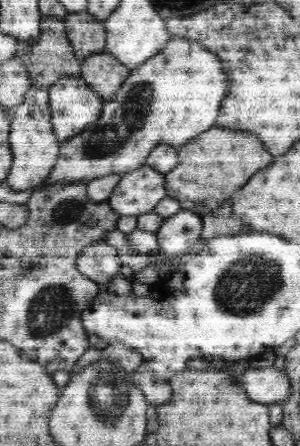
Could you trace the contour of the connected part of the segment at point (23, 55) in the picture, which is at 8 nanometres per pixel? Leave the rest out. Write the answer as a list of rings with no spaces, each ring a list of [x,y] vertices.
[[[45,16],[41,20],[40,28],[40,39],[35,44],[19,42],[16,51],[16,57],[23,62],[28,70],[32,85],[46,88],[55,84],[61,77],[79,76],[81,61],[76,58],[68,40],[64,20]]]

